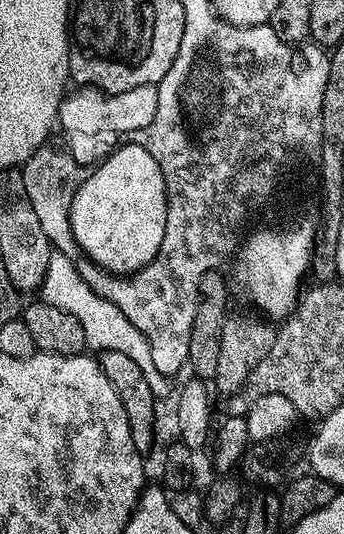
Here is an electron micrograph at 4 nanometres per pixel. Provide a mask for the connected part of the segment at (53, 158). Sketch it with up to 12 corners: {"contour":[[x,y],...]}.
{"contour":[[47,142],[21,167],[30,206],[53,249],[77,259],[69,220],[92,174]]}

